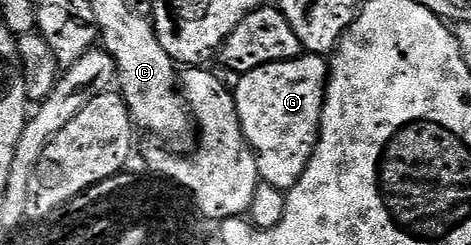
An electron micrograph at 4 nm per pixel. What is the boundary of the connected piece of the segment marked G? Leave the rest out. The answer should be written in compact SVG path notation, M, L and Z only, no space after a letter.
M304 54L296 60L286 60L285 62L273 62L261 66L252 72L242 73L238 77L239 85L234 85L235 105L237 106L237 118L241 122L241 130L245 134L248 146L255 152L255 161L259 167L259 178L262 183L269 186L277 186L284 190L290 190L296 182L301 178L301 174L307 168L308 162L311 161L311 155L315 153L315 146L319 143L319 123L323 118L323 97L327 90L327 82L329 79L329 64L324 57L314 54Z

